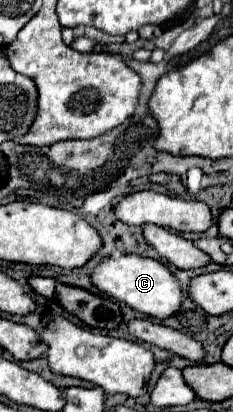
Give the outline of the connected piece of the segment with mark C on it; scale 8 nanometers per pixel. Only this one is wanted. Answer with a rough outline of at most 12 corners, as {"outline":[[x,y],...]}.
{"outline":[[104,257],[90,281],[154,319],[174,315],[180,285],[156,259]]}

